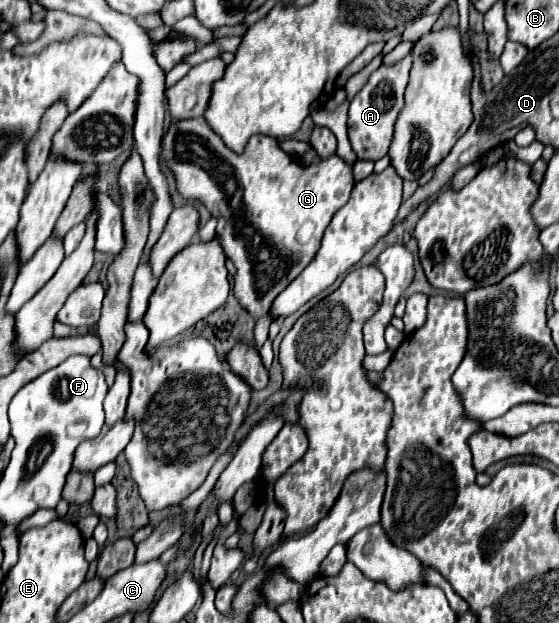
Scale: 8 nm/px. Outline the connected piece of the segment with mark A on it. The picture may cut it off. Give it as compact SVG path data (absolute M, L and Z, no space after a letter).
M405 56L395 64L381 64L367 80L367 84L355 94L349 106L347 134L353 152L359 160L379 160L389 152L393 126L403 108L403 94L409 82L409 70L413 64L413 56Z

